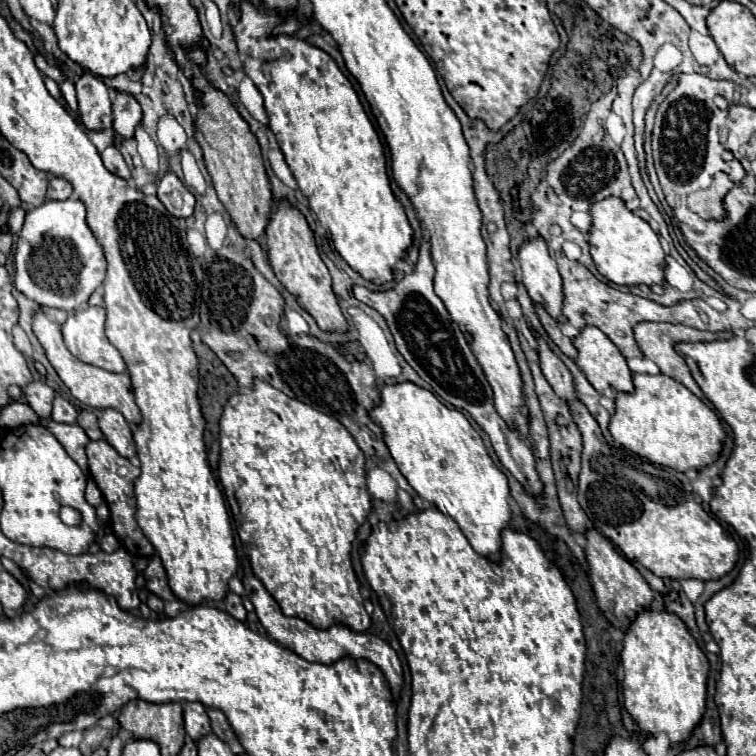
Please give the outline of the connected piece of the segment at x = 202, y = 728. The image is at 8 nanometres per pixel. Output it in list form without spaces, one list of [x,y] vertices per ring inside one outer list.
[[[187,701],[187,703],[183,703],[183,711],[185,711],[185,731],[191,739],[197,741],[203,735],[211,733],[211,723],[209,723],[203,703]]]

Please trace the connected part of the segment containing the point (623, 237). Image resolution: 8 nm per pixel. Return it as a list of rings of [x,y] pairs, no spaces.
[[[607,197],[591,207],[593,225],[589,231],[591,257],[597,271],[615,285],[663,285],[665,283],[665,253],[659,235],[647,221],[633,215],[617,197]]]

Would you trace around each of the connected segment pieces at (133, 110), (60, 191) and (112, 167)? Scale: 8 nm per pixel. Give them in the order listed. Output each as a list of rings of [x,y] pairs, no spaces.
[[[117,91],[115,101],[113,101],[113,129],[129,139],[133,137],[135,125],[141,121],[141,105],[137,103],[137,99],[127,93],[127,91]]]
[[[53,177],[47,187],[47,199],[69,199],[73,195],[73,185],[63,177]]]
[[[107,147],[107,149],[101,153],[101,159],[103,159],[105,167],[107,167],[111,173],[119,175],[119,177],[125,179],[125,181],[131,179],[131,171],[129,171],[129,167],[127,167],[127,163],[125,163],[125,159],[123,159],[123,155],[119,153],[117,147]]]

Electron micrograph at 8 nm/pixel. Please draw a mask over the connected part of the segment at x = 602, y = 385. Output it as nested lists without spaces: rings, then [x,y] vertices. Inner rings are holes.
[[[585,327],[575,339],[573,339],[575,349],[579,351],[579,357],[575,359],[575,363],[585,371],[589,383],[605,397],[615,399],[617,393],[633,393],[633,381],[631,381],[631,371],[625,363],[625,357],[621,355],[621,351],[613,345],[613,341],[597,327]]]

